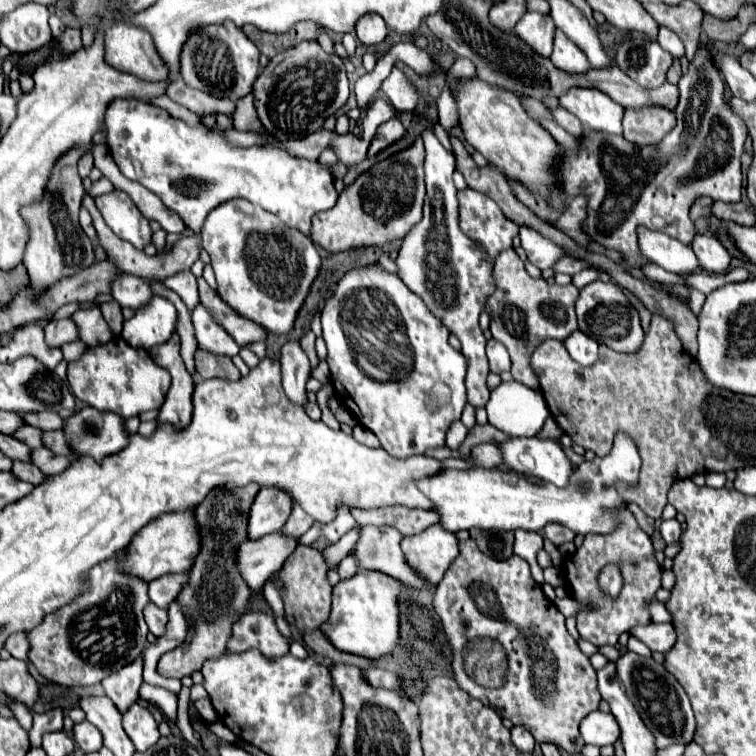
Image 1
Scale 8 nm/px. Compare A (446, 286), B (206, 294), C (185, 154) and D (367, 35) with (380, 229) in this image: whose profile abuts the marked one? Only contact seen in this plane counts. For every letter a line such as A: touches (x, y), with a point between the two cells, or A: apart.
A: touches (425, 189)
B: apart
C: touches (328, 209)
D: apart

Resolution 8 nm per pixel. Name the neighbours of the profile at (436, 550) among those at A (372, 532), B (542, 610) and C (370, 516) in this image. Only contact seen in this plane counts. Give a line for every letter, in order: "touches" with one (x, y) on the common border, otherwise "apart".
A: touches (410, 564)
B: touches (450, 565)
C: touches (421, 531)

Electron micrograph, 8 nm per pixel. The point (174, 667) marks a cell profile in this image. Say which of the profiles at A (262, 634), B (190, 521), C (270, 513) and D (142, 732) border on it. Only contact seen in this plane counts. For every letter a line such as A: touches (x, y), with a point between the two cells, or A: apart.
A: touches (231, 629)
B: touches (200, 538)
C: touches (248, 514)
D: apart

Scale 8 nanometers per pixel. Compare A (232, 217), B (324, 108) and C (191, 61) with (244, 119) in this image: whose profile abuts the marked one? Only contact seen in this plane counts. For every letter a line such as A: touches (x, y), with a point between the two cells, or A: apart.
A: apart
B: touches (257, 114)
C: touches (243, 96)

